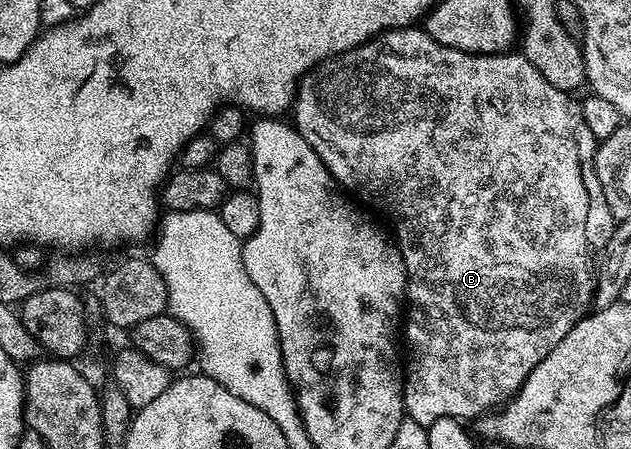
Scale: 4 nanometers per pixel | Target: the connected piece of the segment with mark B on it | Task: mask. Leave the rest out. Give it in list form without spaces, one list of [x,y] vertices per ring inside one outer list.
[[[422,28],[386,30],[383,34],[378,34],[368,42],[362,43],[361,46],[355,46],[352,50],[347,50],[345,54],[338,54],[326,62],[321,62],[318,72],[305,77],[299,83],[294,103],[294,114],[296,110],[294,125],[298,133],[308,141],[310,148],[314,148],[314,152],[318,152],[318,156],[326,164],[326,168],[332,173],[332,177],[345,191],[353,192],[352,190],[357,190],[362,197],[369,198],[378,209],[385,210],[392,217],[393,227],[391,226],[391,229],[394,231],[394,241],[400,248],[400,255],[408,273],[408,288],[406,291],[408,334],[406,330],[404,413],[411,421],[418,423],[419,426],[427,428],[430,424],[434,424],[434,420],[442,420],[443,418],[459,418],[461,420],[473,418],[473,420],[476,420],[489,412],[495,411],[497,408],[503,407],[519,392],[524,381],[530,376],[530,372],[534,372],[534,368],[538,368],[538,364],[542,364],[542,360],[546,360],[546,356],[550,356],[550,352],[562,341],[566,336],[566,332],[570,332],[570,328],[574,328],[574,324],[585,317],[593,305],[596,292],[598,248],[604,247],[610,240],[614,219],[610,212],[610,204],[606,204],[606,196],[602,192],[602,184],[598,180],[598,172],[596,171],[598,140],[594,136],[594,132],[590,132],[590,128],[586,125],[586,120],[582,116],[580,102],[572,98],[575,97],[569,91],[554,88],[554,84],[550,84],[550,80],[546,80],[546,76],[542,76],[542,72],[538,72],[538,68],[534,68],[534,64],[530,64],[530,60],[526,60],[523,53],[467,54],[461,50],[438,44],[438,40],[434,40]]]

